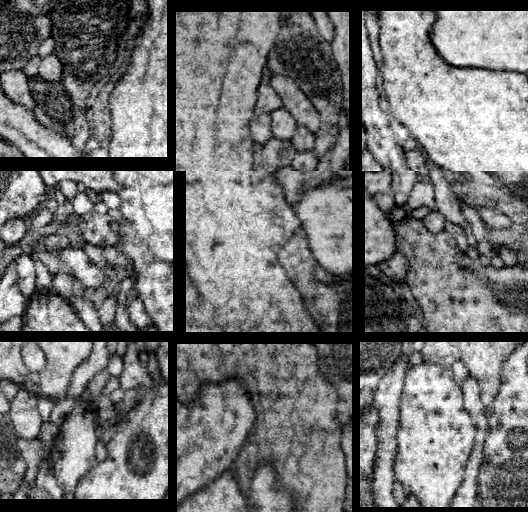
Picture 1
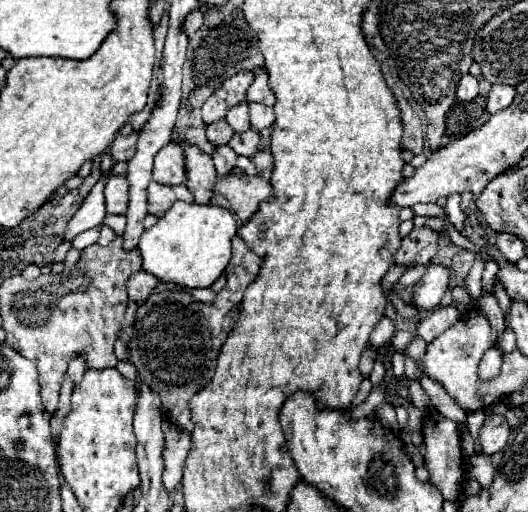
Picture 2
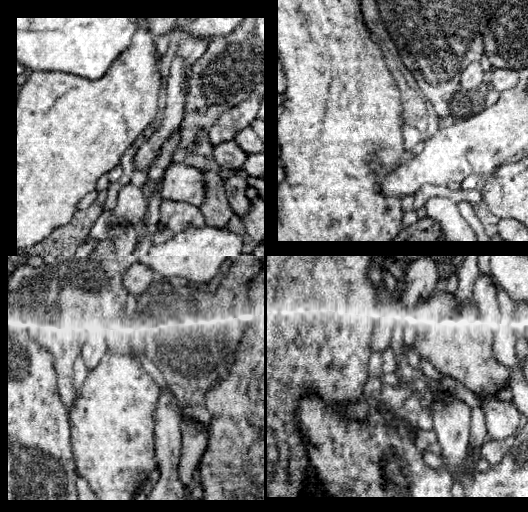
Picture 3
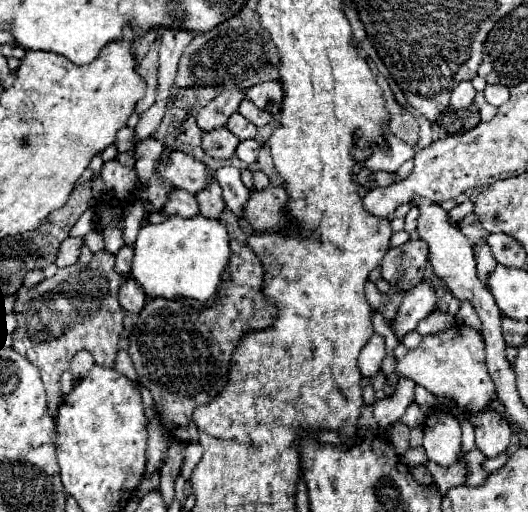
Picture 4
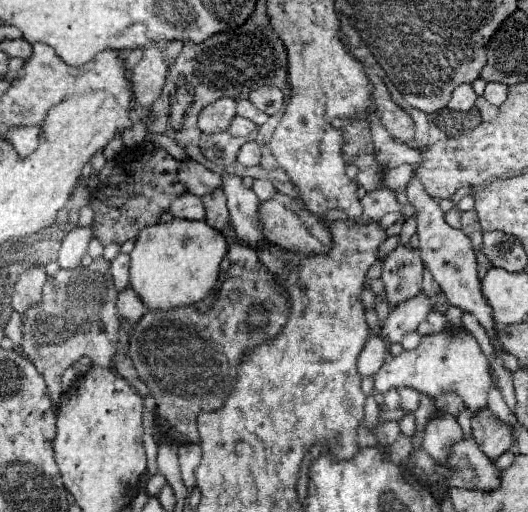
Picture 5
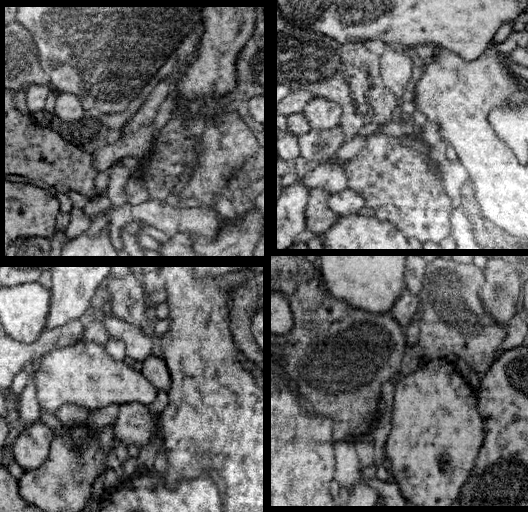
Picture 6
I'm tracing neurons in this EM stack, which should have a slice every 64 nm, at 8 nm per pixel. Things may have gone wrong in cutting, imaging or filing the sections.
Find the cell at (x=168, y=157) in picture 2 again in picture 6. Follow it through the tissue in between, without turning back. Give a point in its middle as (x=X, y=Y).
(x=331, y=177)

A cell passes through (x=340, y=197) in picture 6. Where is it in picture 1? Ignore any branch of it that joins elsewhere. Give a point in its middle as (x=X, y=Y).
(x=377, y=183)

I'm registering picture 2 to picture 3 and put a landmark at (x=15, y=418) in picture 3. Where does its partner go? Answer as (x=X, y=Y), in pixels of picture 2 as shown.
(x=1, y=431)

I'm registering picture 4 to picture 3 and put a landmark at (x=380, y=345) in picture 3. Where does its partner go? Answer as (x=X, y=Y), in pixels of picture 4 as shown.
(x=370, y=361)

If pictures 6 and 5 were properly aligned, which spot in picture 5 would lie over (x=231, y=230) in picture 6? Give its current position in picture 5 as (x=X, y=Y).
(x=300, y=224)

